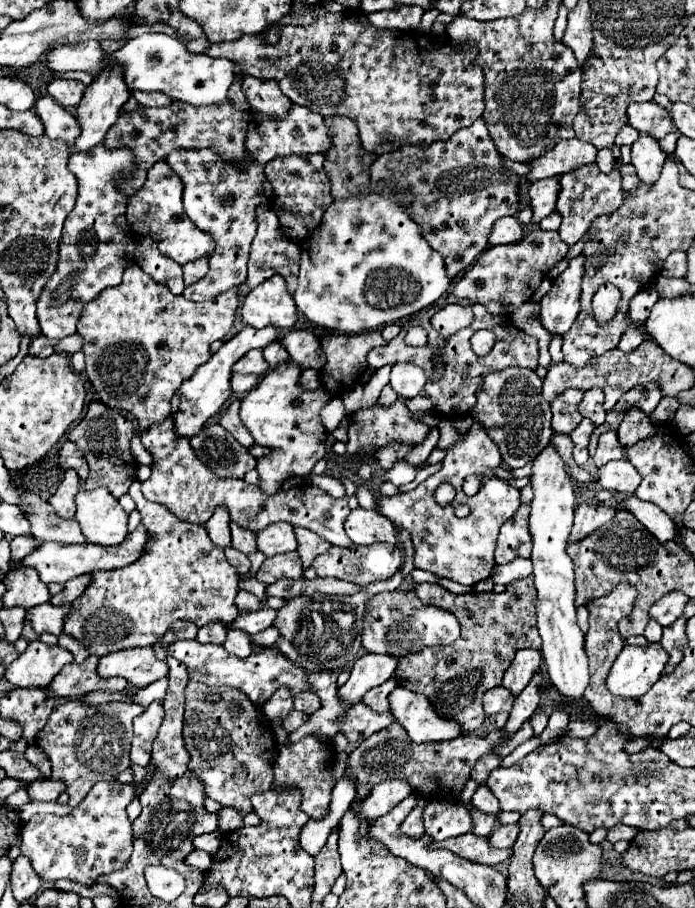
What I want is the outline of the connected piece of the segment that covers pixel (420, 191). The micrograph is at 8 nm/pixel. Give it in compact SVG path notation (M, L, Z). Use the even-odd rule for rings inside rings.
M484 119L460 129L448 141L436 141L430 149L406 147L380 155L370 167L370 179L386 179L416 195L410 217L422 227L424 239L444 257L446 275L456 277L484 253L488 233L496 219L516 215L520 177L500 165Z

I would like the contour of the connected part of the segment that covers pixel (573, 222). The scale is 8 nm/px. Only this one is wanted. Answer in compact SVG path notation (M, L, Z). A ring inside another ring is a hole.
M596 163L582 165L570 173L564 173L560 177L560 191L556 201L556 211L562 215L562 225L558 229L562 241L572 247L578 243L578 239L590 229L590 221L594 217L602 217L606 213L614 213L622 201L626 199L626 193L622 193L622 175L614 167L610 173L602 173Z

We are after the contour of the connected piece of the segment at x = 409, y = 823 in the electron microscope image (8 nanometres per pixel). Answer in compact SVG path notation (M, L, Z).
M418 797L418 805L412 809L412 813L400 825L400 831L410 839L420 839L424 835L424 825L422 825L422 809L424 809L424 805L426 805L426 799Z

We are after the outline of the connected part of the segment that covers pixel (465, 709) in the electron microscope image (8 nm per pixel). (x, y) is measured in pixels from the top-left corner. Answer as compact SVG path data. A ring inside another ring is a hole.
M532 575L508 583L504 593L464 593L456 595L448 589L432 583L416 585L416 597L424 603L448 609L460 621L462 635L454 645L426 647L416 655L408 655L398 663L396 677L404 687L426 695L444 719L458 721L464 733L476 731L484 723L482 695L502 683L502 675L514 659L514 653L522 647L540 649L540 637L536 629L536 589Z

